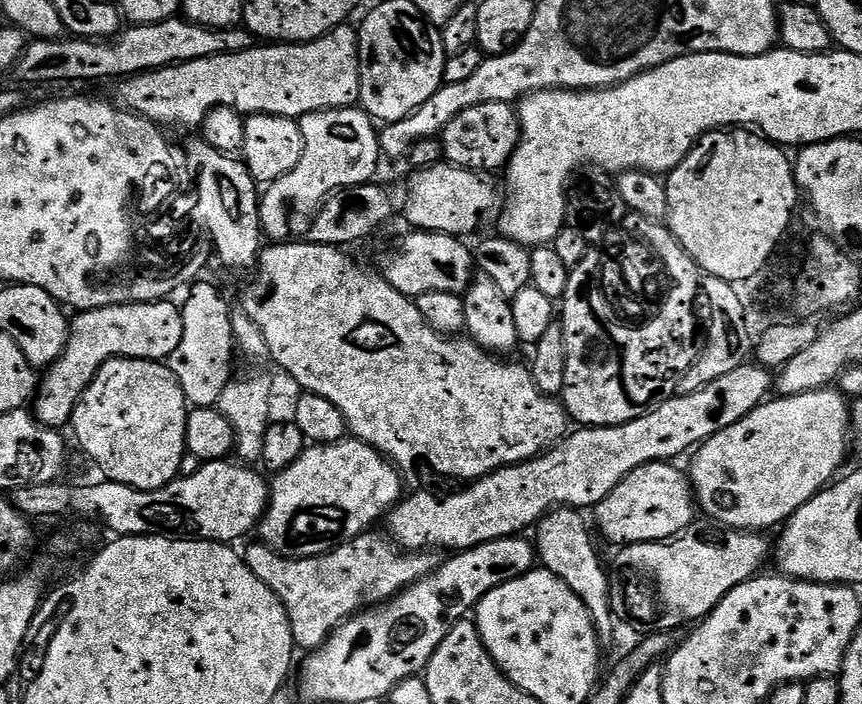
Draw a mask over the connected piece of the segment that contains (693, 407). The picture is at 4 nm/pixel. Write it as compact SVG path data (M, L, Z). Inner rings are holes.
M747 364L724 374L722 378L710 382L694 394L671 396L669 400L662 402L662 406L637 420L615 424L609 428L577 427L577 432L569 431L565 439L536 459L486 474L482 479L461 487L464 488L461 492L452 492L449 496L435 496L432 492L405 495L386 517L387 535L397 548L406 552L424 554L429 550L436 550L432 548L449 548L447 551L455 554L474 546L482 546L486 542L527 533L528 527L529 531L549 512L555 512L558 508L595 509L602 502L602 498L606 498L606 494L610 494L610 490L614 490L614 486L618 486L618 482L622 482L626 474L630 474L630 470L638 470L638 466L647 464L672 462L677 459L675 456L680 456L683 452L691 453L714 434L741 421L769 397L773 388L774 378L769 369L757 364Z

